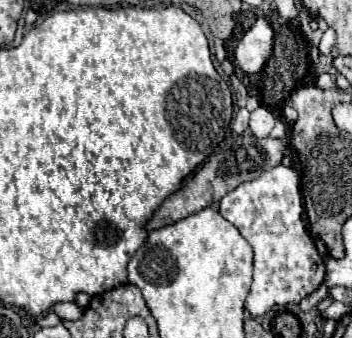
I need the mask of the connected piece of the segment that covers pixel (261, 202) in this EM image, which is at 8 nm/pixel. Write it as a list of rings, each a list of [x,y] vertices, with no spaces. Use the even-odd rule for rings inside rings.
[[[277,165],[259,175],[259,179],[241,183],[221,199],[219,211],[239,229],[255,251],[253,285],[245,301],[251,317],[261,317],[273,309],[289,309],[289,305],[297,305],[323,283],[325,263],[307,233],[299,175],[291,167]]]

